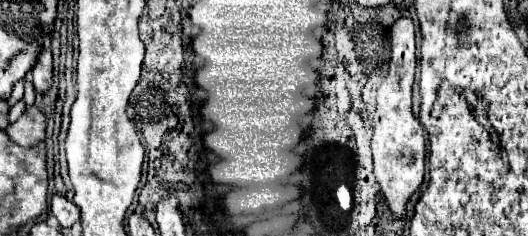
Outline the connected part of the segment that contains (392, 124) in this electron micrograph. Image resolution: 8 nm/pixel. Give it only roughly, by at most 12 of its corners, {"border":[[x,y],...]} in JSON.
{"border":[[414,24],[392,26],[376,94],[374,174],[394,212],[424,180],[424,128],[412,114]]}

